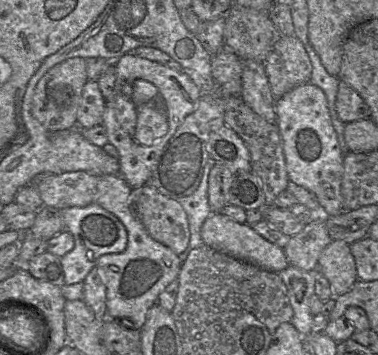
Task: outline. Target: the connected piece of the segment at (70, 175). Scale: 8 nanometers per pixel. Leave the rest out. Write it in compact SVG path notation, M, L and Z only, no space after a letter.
M85 171L63 172L45 177L36 187L44 206L85 207L94 202L97 177Z

